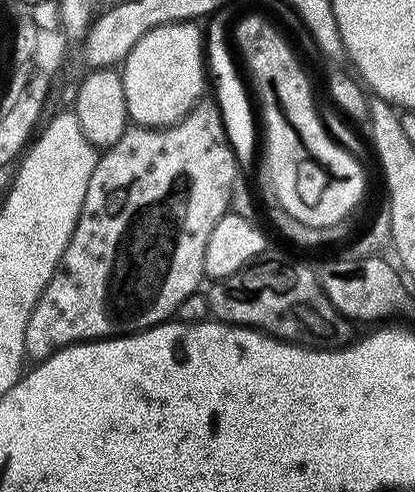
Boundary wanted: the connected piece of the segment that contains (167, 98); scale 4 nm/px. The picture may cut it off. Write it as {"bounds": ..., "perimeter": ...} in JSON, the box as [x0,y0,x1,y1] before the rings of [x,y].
{"bounds":[121,22,206,128],"perimeter":[[[195,22],[164,24],[134,45],[121,70],[129,120],[143,128],[167,128],[178,122],[203,96],[206,63],[204,35]]]}

